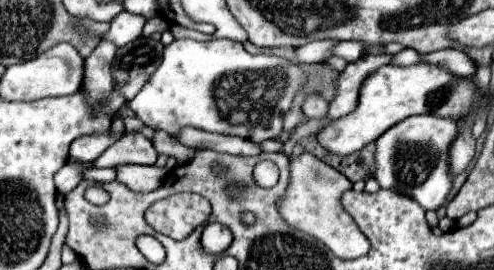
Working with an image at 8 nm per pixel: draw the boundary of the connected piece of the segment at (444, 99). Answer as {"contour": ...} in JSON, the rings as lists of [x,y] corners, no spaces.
{"contour":[[[387,64],[365,78],[359,90],[357,108],[349,112],[349,116],[341,116],[329,122],[323,130],[319,130],[317,140],[331,154],[349,156],[361,150],[363,146],[367,146],[369,142],[375,142],[391,126],[415,114],[449,116],[453,120],[467,118],[467,114],[477,108],[475,92],[477,92],[477,86],[473,80],[457,78],[439,66],[417,64],[417,66],[403,68],[403,66]]]}

